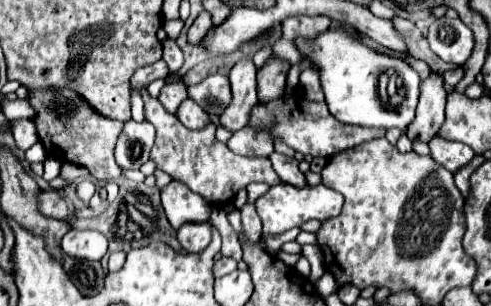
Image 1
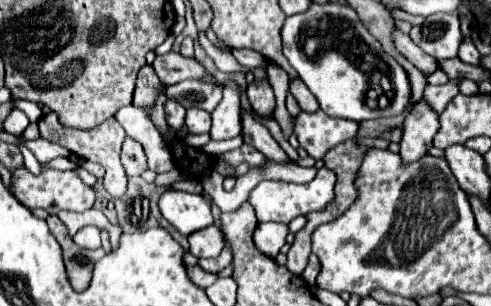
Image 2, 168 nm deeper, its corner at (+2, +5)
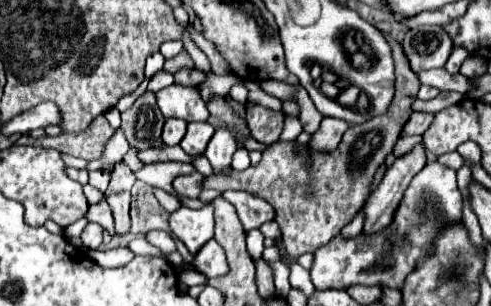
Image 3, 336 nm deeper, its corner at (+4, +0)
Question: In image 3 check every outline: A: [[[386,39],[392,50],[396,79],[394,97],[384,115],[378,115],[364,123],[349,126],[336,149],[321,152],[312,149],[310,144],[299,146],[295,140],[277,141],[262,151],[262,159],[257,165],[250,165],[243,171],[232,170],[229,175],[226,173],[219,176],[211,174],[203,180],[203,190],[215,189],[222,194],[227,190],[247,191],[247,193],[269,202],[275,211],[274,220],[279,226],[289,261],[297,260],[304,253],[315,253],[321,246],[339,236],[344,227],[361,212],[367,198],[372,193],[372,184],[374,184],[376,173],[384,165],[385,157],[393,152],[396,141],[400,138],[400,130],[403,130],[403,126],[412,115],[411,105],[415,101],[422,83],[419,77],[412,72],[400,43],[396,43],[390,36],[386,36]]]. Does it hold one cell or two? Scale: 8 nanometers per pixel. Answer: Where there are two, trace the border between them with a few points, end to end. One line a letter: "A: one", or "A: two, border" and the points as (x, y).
A: one

